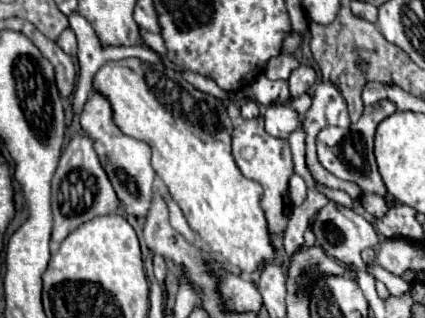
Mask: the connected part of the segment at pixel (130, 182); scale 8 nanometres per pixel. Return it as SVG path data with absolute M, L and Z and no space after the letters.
M94 91L88 97L84 111L80 115L80 125L82 125L82 131L94 141L94 151L96 151L120 203L126 207L128 215L146 217L150 201L152 201L152 181L156 175L150 165L150 147L144 141L124 135L118 129L118 125L114 123L114 117L112 117L110 101L98 91Z

